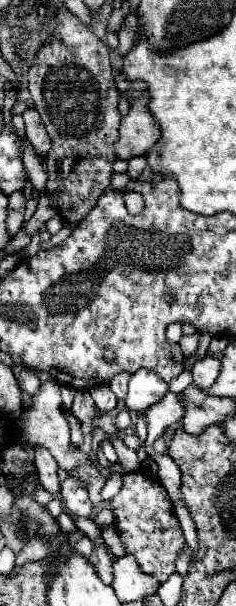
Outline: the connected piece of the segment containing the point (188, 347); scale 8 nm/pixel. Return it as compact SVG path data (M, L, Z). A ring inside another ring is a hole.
M199 334L183 336L179 344L181 344L181 350L183 350L183 354L189 358L189 356L193 356L193 354L197 352L197 346L199 346Z

